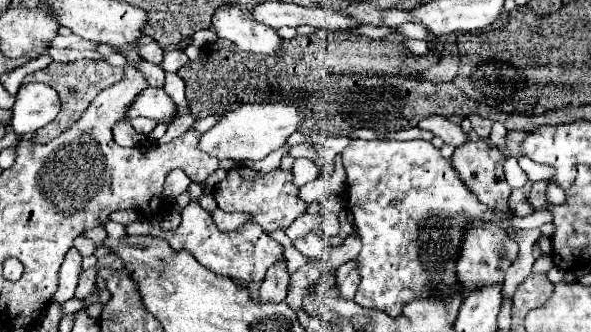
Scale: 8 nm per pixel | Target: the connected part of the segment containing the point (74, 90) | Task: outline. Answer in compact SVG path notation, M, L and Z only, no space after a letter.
M79 59L75 63L51 63L47 69L27 75L23 79L23 83L31 83L31 81L49 83L57 91L57 95L61 99L61 111L59 111L59 115L47 127L35 131L35 135L33 135L31 141L33 143L49 143L51 139L55 139L61 131L69 129L83 115L83 111L91 105L91 101L97 97L97 93L101 89L105 89L111 83L117 83L119 79L123 79L121 67L111 67L103 59Z

